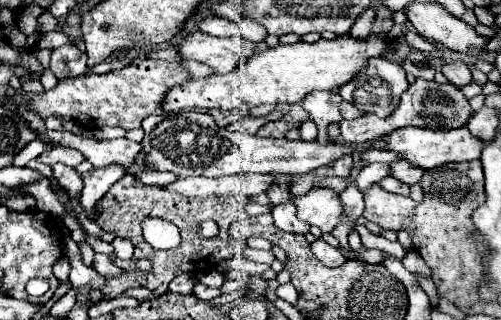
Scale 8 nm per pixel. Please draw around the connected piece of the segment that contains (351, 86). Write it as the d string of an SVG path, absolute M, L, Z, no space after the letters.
M382 56L382 58L372 58L358 76L354 76L350 82L340 86L338 94L342 96L342 100L354 104L362 112L374 112L376 116L386 118L386 116L390 116L390 112L394 112L394 108L398 106L400 96L406 88L408 88L408 80L406 80L406 74L400 68L400 64L394 64Z

